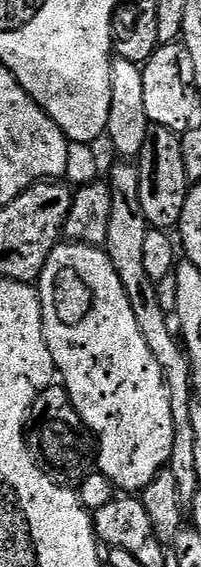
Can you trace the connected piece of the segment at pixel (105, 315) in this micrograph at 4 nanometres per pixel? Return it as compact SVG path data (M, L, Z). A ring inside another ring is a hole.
M60 244L49 256L45 268L37 283L39 303L43 313L43 335L47 341L49 352L55 361L55 368L62 385L66 386L67 394L73 400L81 420L91 429L97 443L97 470L112 483L119 492L142 492L170 463L173 452L173 412L169 408L169 392L163 379L157 360L153 360L153 352L149 352L149 344L145 344L145 336L141 336L141 328L137 328L137 316L133 316L133 308L129 308L129 296L125 296L125 288L121 288L121 276L113 268L106 249L98 246L80 246L78 244Z

